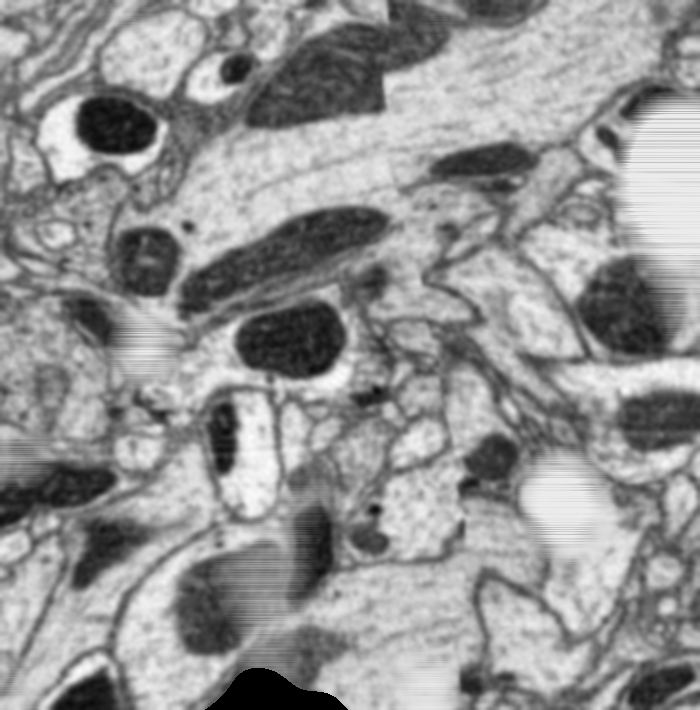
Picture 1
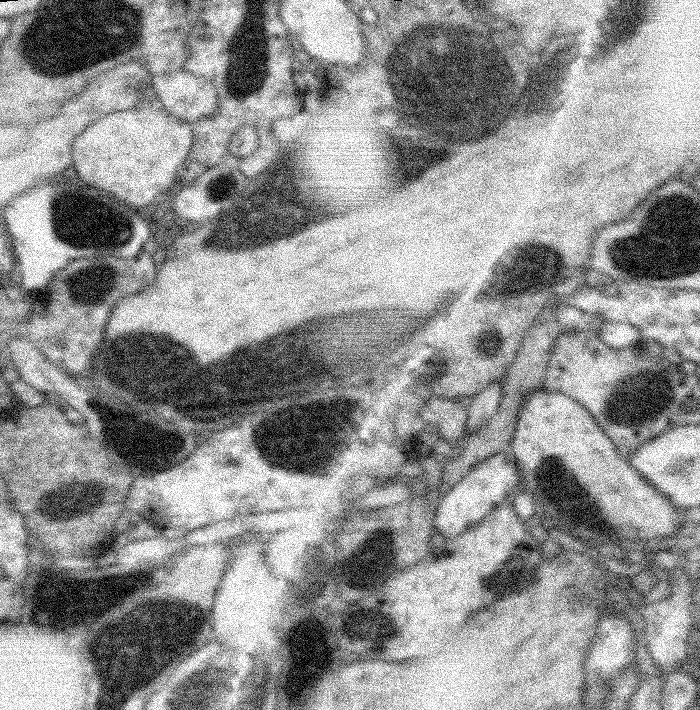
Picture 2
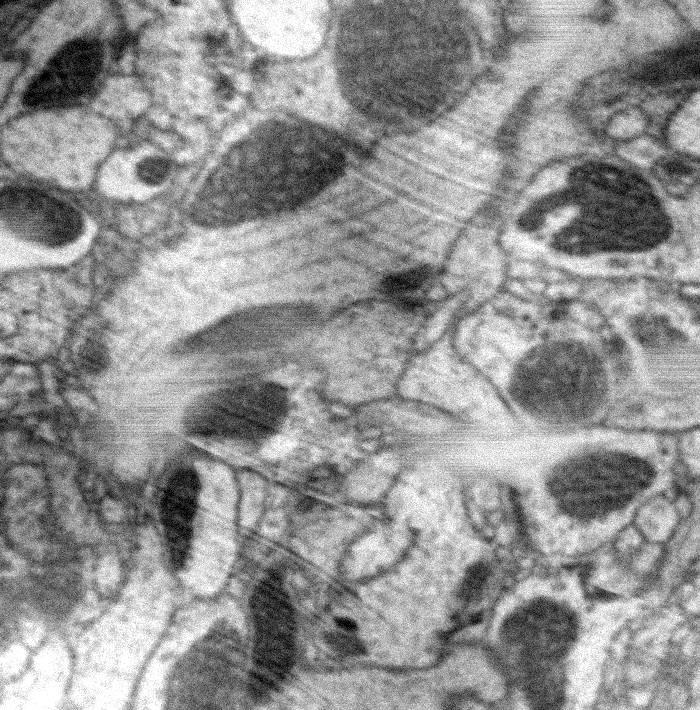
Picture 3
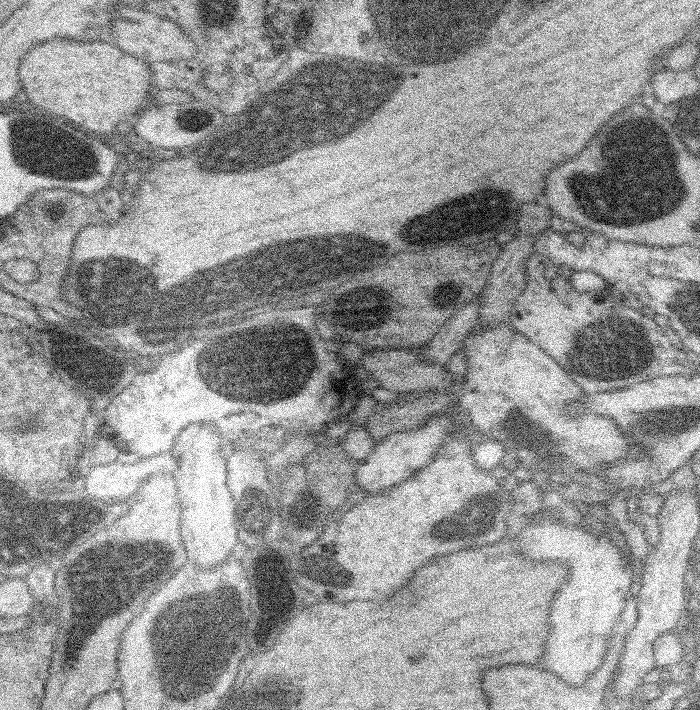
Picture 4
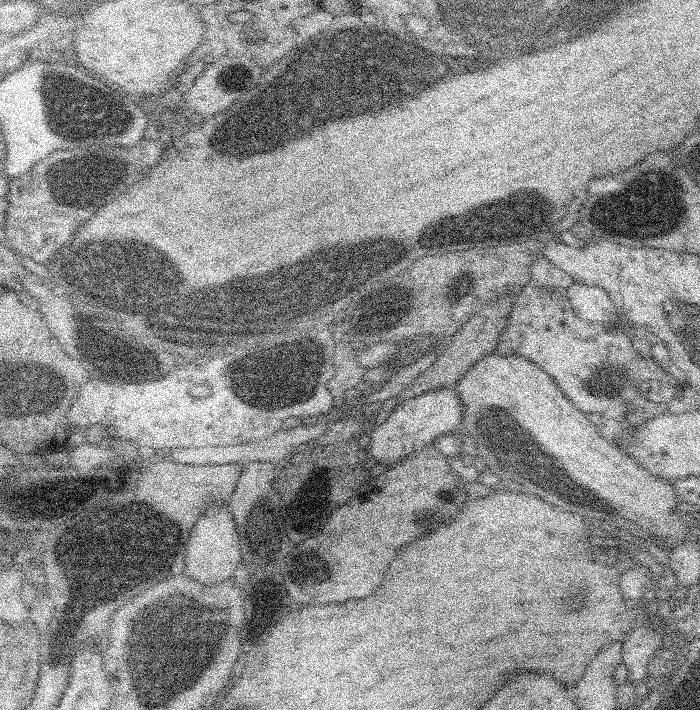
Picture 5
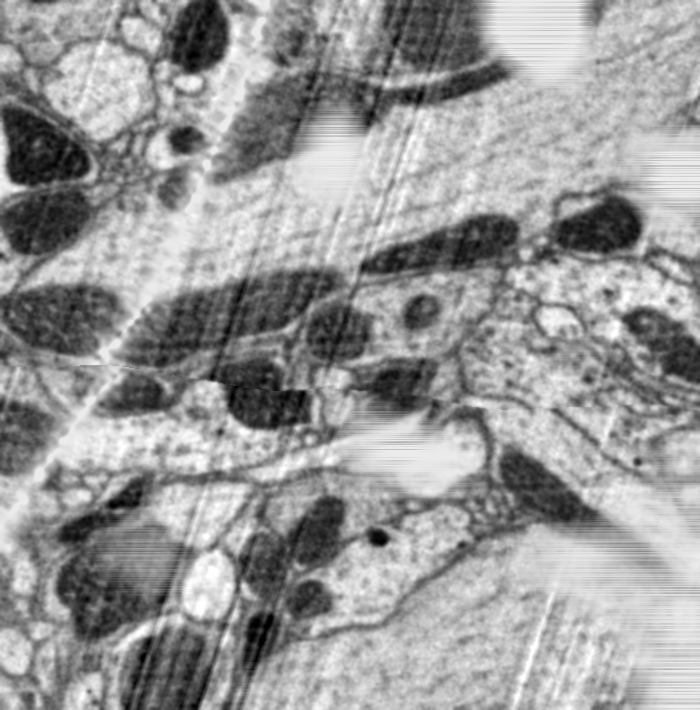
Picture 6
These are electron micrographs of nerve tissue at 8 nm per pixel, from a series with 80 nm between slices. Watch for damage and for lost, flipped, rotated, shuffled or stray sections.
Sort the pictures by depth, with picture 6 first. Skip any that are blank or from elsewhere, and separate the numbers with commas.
6, 5, 2, 4, 1, 3

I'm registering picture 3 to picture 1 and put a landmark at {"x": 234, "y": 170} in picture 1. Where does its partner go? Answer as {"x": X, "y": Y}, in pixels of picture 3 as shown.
{"x": 174, "y": 265}

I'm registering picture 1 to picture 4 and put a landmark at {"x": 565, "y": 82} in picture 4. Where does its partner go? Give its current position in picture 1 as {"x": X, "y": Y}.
{"x": 600, "y": 56}

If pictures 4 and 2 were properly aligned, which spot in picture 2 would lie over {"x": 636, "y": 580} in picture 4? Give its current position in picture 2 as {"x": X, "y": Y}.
{"x": 644, "y": 630}

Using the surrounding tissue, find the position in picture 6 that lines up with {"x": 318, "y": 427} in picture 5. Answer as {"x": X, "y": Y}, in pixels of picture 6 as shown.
{"x": 323, "y": 454}

